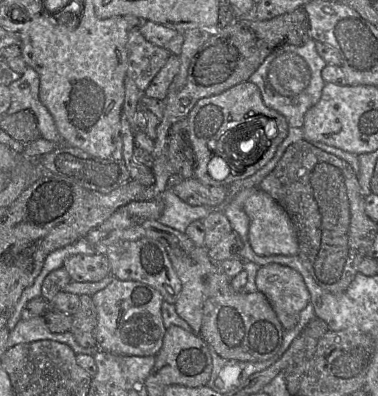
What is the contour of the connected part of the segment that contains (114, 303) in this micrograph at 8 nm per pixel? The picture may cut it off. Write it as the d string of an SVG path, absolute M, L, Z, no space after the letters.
M115 278L104 289L92 295L97 310L95 339L100 349L117 355L156 356L162 347L166 327L163 323L161 306L164 301L161 293L153 287L133 280Z

